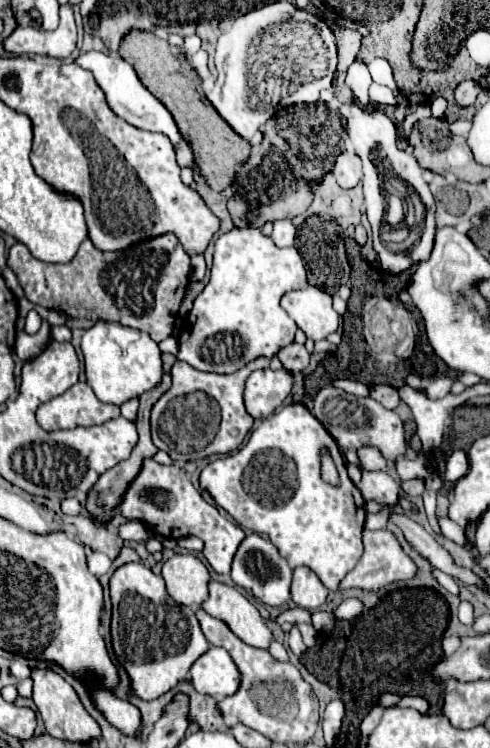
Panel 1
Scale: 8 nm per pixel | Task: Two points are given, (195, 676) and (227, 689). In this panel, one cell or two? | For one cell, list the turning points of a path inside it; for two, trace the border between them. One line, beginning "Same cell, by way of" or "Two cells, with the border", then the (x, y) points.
Same cell, by way of (211, 687)

